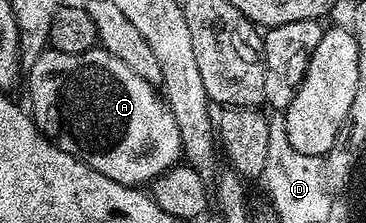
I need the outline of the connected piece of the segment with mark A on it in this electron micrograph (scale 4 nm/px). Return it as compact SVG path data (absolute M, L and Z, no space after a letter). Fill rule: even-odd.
M45 49L28 71L28 99L32 102L30 114L36 128L55 145L80 159L90 169L110 177L127 187L151 184L163 171L181 162L182 137L178 133L178 121L156 91L131 67L108 51L93 49L86 53L62 53Z

